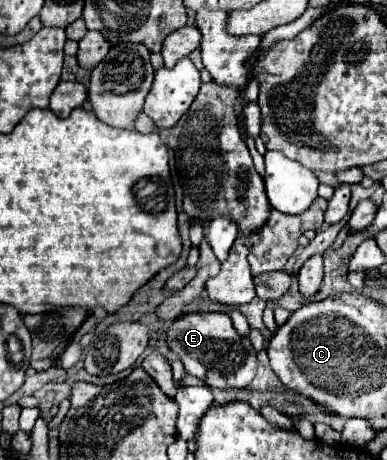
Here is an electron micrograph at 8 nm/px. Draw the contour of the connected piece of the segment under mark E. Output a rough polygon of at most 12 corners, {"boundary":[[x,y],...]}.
{"boundary":[[192,311],[170,351],[208,387],[240,389],[256,351],[224,311]]}

